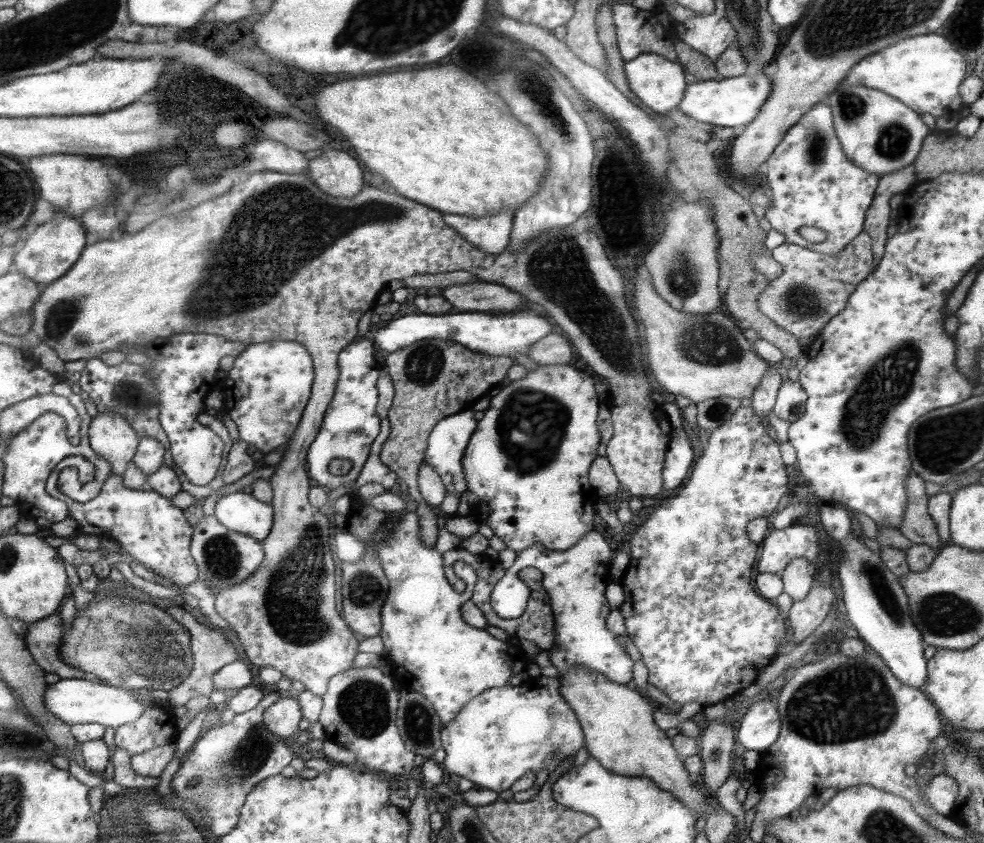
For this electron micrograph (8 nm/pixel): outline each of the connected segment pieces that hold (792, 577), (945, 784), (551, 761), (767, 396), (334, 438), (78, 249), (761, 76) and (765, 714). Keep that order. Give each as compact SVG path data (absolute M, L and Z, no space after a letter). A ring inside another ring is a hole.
M795 557L785 565L781 572L782 592L788 594L792 600L799 600L811 588L817 567L806 558Z
M943 773L935 775L925 788L924 800L937 814L947 816L956 801L957 785Z
M557 677L525 686L484 690L440 731L441 748L445 752L443 770L469 780L474 787L503 792L527 772L553 772L565 758L583 748L584 733L577 719L560 693Z
M769 364L768 369L761 377L760 385L751 395L751 408L756 416L765 424L767 414L775 406L777 390L783 382L783 370L777 364Z
M363 337L341 350L339 354L340 376L337 379L335 394L333 394L332 402L329 402L320 431L308 449L308 477L312 478L319 487L327 486L334 493L351 493L353 482L369 454L371 442L379 433L380 419L375 413L378 400L375 381L379 376L381 363L374 359L373 355L373 343ZM335 459L349 460L352 464L351 469L343 475L331 475L327 471L327 465Z
M68 215L59 216L59 218L49 224L41 224L39 230L29 232L29 237L22 243L23 247L15 255L14 269L19 270L25 277L33 279L41 286L41 290L64 277L88 246L87 236L89 234L81 219Z
M745 72L729 78L711 79L698 81L687 86L684 90L684 98L680 104L676 106L685 116L685 119L691 119L697 123L715 124L715 126L723 126L723 128L733 128L733 126L746 127L760 112L759 106L763 106L765 101L770 97L772 92L772 81L769 75L760 72Z
M760 699L747 709L738 727L737 742L761 753L777 740L780 716L769 699Z

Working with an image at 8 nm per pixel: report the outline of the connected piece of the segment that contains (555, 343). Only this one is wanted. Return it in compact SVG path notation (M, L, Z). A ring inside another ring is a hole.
M549 333L530 345L527 356L540 366L567 365L572 355L570 342L557 333Z

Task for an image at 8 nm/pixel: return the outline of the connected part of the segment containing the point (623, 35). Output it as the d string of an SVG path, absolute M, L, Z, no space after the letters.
M628 1L610 6L611 18L616 32L616 46L624 62L641 54L661 55L677 61L673 46L653 16L653 11L639 10Z

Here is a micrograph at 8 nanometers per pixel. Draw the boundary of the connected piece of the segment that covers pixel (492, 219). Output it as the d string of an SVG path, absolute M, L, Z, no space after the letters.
M505 210L483 218L444 214L443 221L485 254L499 254L510 241L513 213Z

